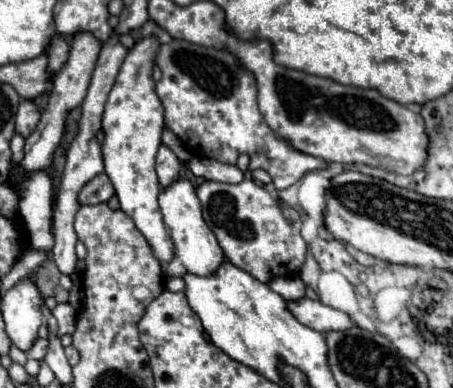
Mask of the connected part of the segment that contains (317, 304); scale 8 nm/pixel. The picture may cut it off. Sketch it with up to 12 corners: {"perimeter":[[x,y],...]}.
{"perimeter":[[288,300],[286,308],[318,332],[356,326],[348,314],[310,300]]}

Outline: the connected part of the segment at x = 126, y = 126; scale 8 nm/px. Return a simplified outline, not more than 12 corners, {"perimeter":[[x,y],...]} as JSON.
{"perimeter":[[160,42],[124,58],[102,118],[104,172],[160,262],[174,244],[154,158],[164,110]]}

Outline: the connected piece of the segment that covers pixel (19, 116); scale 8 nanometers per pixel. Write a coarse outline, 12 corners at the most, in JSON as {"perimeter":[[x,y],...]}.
{"perimeter":[[30,100],[16,112],[16,132],[26,138],[36,128],[40,112]]}

